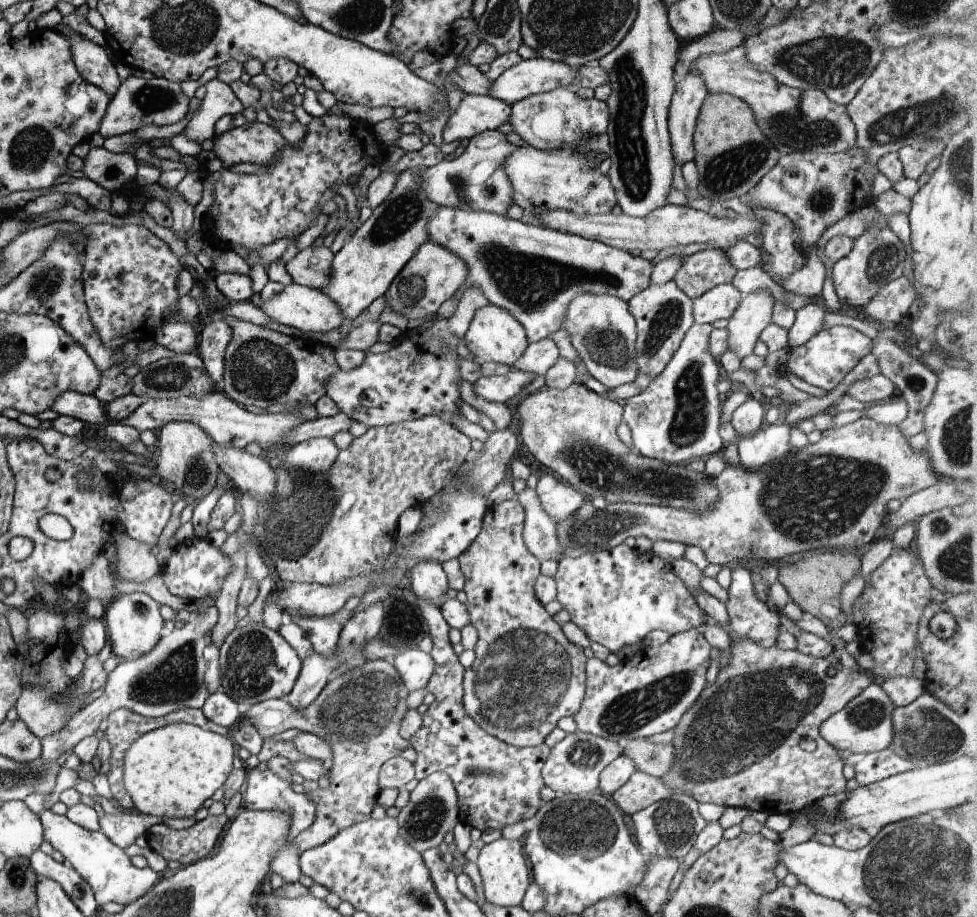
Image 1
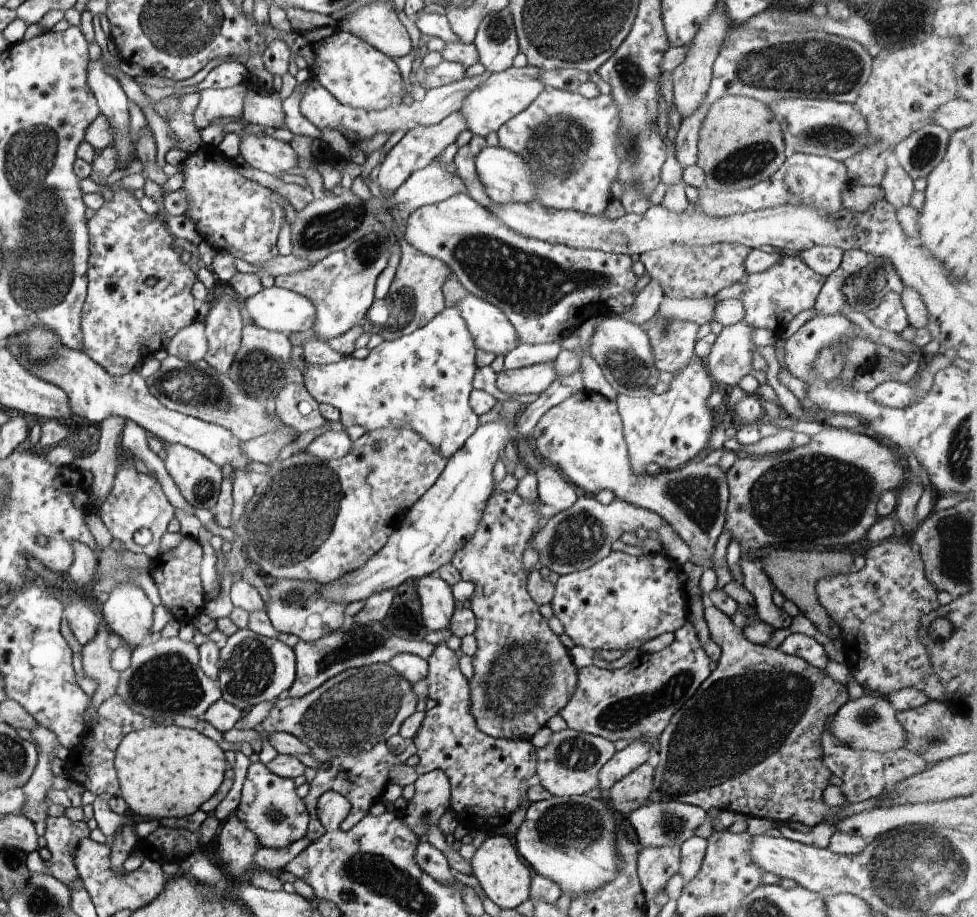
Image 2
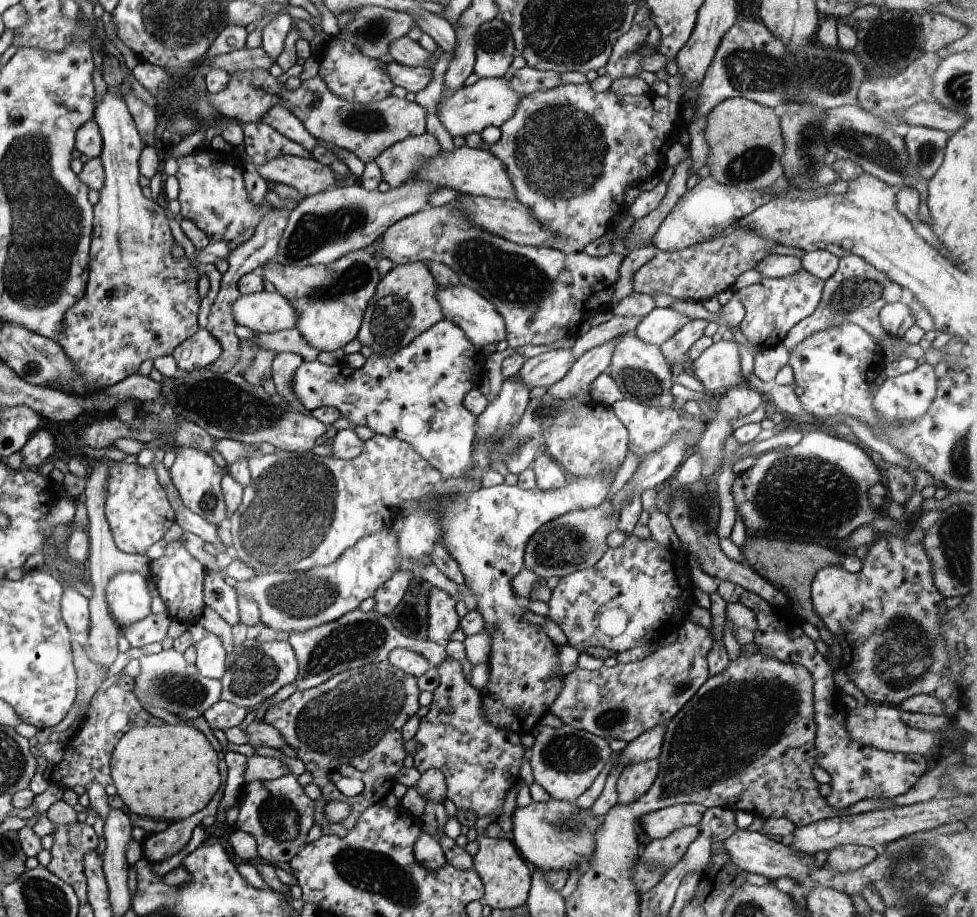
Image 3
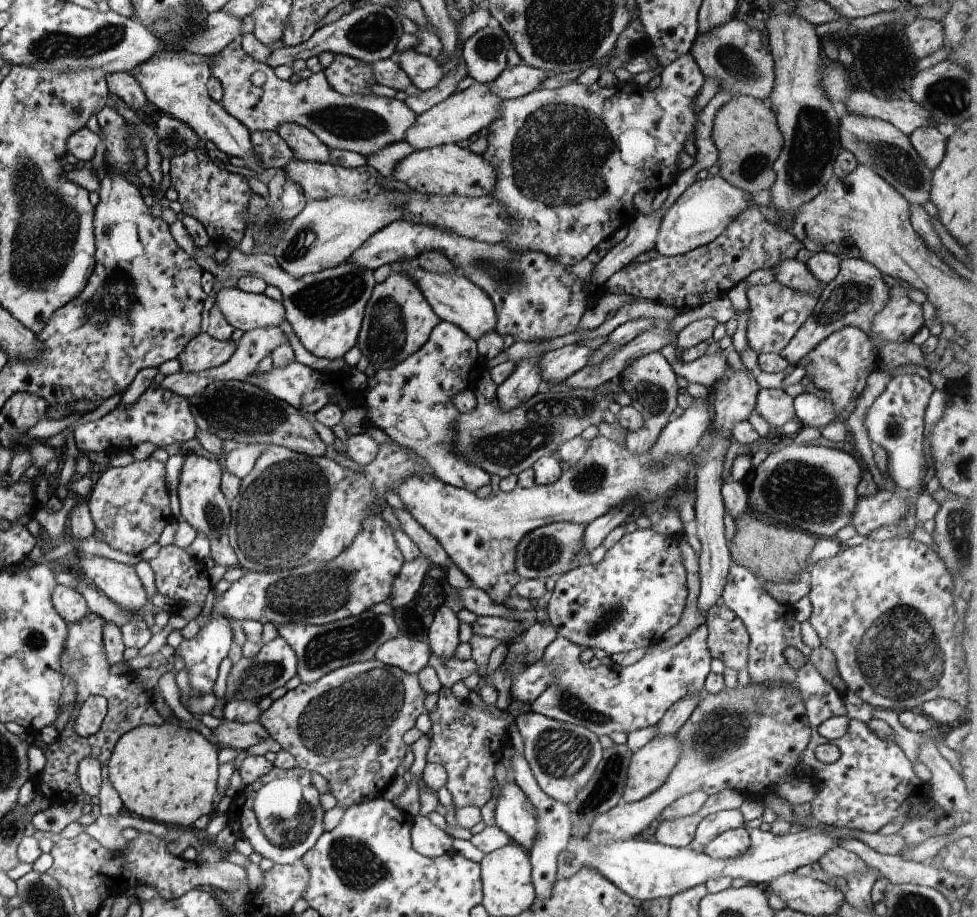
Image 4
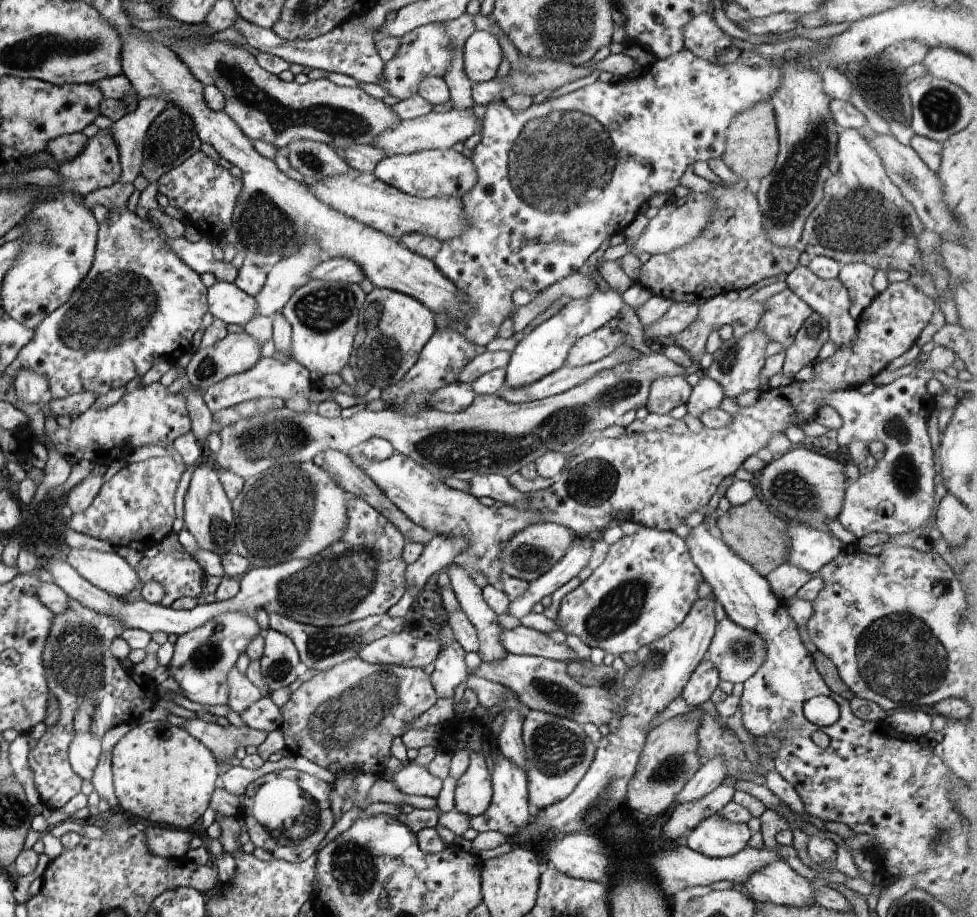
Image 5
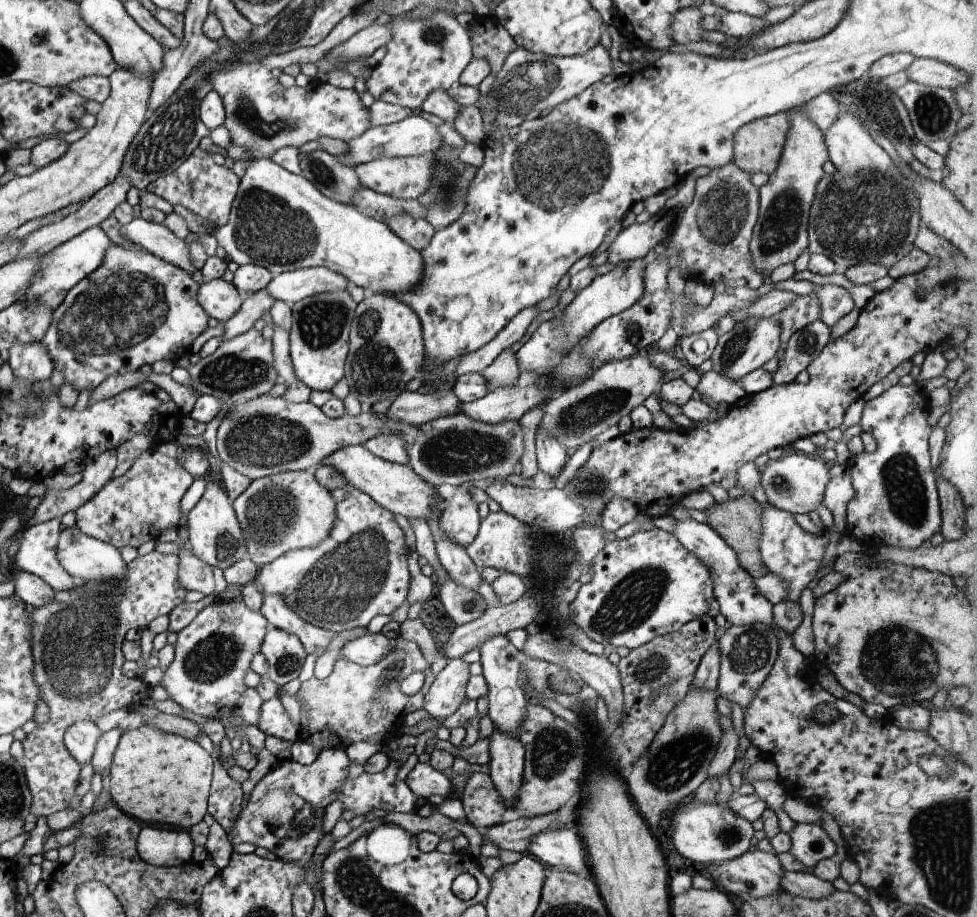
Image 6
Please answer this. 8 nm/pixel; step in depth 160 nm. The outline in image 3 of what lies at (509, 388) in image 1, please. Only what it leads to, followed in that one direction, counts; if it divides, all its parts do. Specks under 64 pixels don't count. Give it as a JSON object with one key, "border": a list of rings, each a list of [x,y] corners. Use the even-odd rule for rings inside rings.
{"border":[[[550,350],[524,362],[517,376],[528,388],[550,388],[572,369],[577,361],[572,350]]]}

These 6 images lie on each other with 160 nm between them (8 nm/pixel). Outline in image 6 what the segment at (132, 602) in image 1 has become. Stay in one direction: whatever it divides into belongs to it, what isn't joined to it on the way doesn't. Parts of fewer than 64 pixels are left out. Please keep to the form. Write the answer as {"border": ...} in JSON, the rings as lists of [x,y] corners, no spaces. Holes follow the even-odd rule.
{"border":[[[77,526],[63,528],[57,544],[57,557],[61,565],[75,578],[82,581],[98,581],[121,579],[126,572],[127,564],[120,555],[120,550],[113,545],[88,535]]]}

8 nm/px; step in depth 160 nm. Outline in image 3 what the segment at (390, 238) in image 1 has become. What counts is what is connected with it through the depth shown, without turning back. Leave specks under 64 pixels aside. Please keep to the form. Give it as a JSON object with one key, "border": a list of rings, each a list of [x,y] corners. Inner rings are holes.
{"border":[[[370,246],[350,252],[340,260],[324,266],[318,264],[298,268],[282,266],[273,260],[263,263],[258,272],[296,310],[296,328],[306,344],[314,346],[318,352],[333,351],[346,346],[357,337],[366,308],[374,298],[378,282],[382,278],[378,272],[379,260]]]}

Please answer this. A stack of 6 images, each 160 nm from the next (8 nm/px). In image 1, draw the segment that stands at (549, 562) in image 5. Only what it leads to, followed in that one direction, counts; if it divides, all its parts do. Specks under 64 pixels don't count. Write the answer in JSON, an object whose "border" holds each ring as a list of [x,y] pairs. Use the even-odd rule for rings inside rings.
{"border":[[[862,417],[841,428],[827,429],[816,444],[808,444],[808,448],[770,462],[760,470],[748,470],[741,464],[729,465],[720,476],[710,480],[718,488],[721,498],[718,498],[718,502],[712,502],[704,510],[704,516],[699,517],[690,510],[668,505],[610,502],[602,510],[595,510],[592,502],[584,502],[576,514],[556,525],[558,540],[564,548],[562,559],[611,550],[624,543],[626,538],[636,539],[638,536],[645,536],[652,543],[666,540],[698,546],[710,564],[720,566],[749,563],[753,559],[785,561],[793,554],[809,551],[818,545],[827,547],[840,544],[846,548],[866,546],[873,542],[876,530],[888,517],[887,504],[890,500],[904,502],[941,480],[930,462],[926,446],[922,452],[916,452],[908,439],[900,432],[898,425],[884,426]]]}

